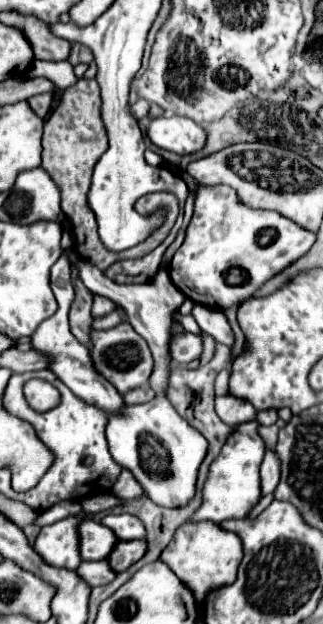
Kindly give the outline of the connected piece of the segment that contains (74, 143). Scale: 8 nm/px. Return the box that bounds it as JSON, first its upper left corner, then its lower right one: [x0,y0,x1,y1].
[42,78,116,270]

